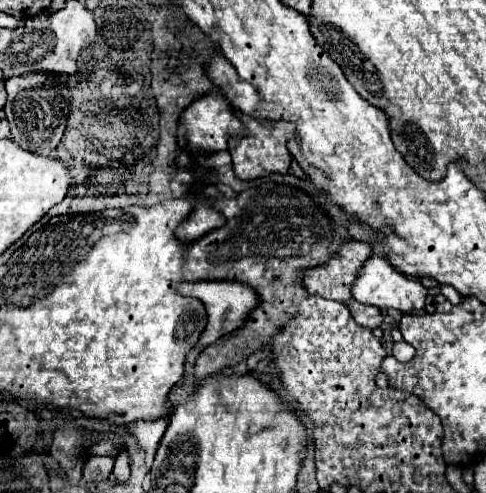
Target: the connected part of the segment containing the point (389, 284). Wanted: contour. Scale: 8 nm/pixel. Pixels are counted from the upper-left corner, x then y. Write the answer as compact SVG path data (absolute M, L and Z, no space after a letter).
M373 255L363 265L361 275L353 283L353 299L359 301L359 303L365 303L365 305L379 307L381 311L385 311L385 309L399 309L403 313L421 311L423 305L425 305L425 295L427 295L427 289L421 283L415 283L405 273L391 267L389 261L381 255Z

